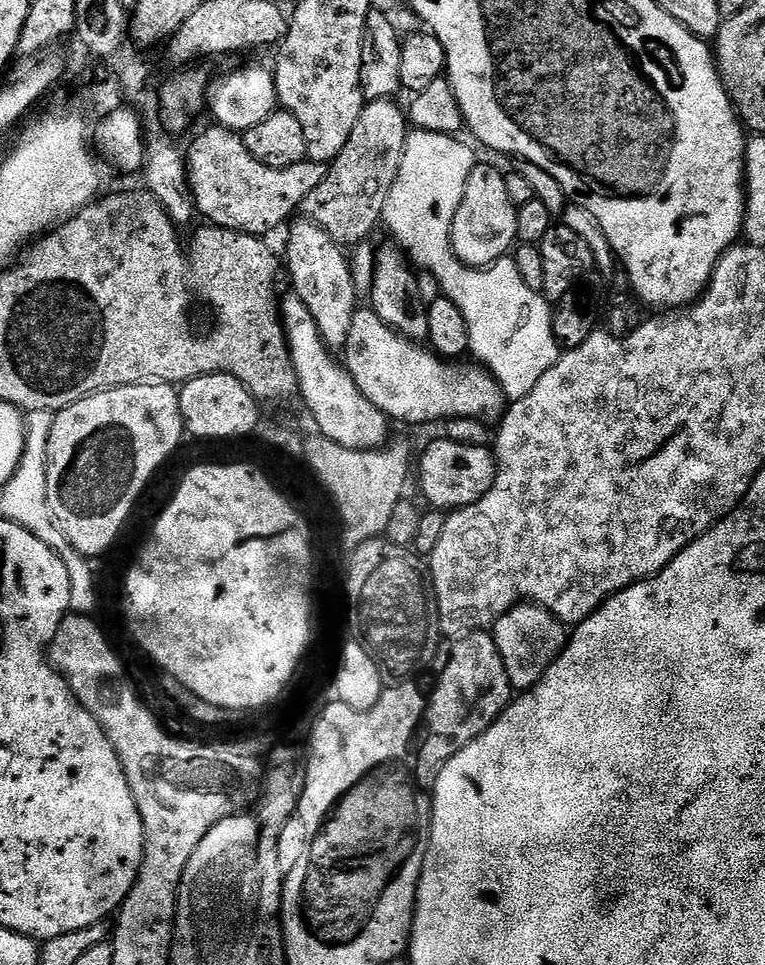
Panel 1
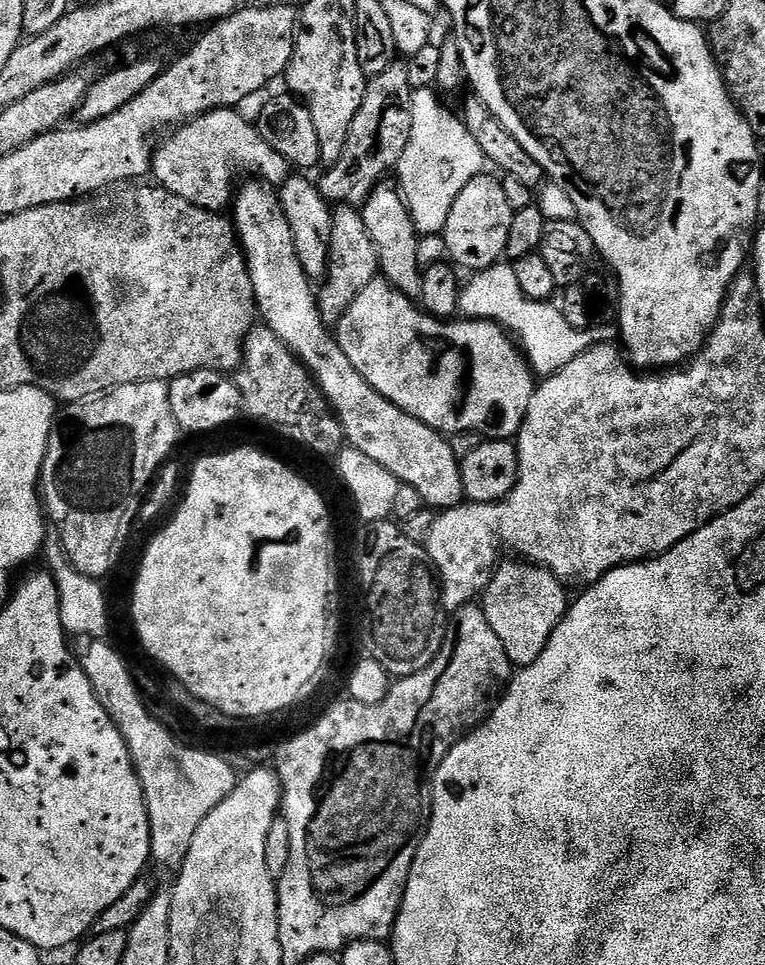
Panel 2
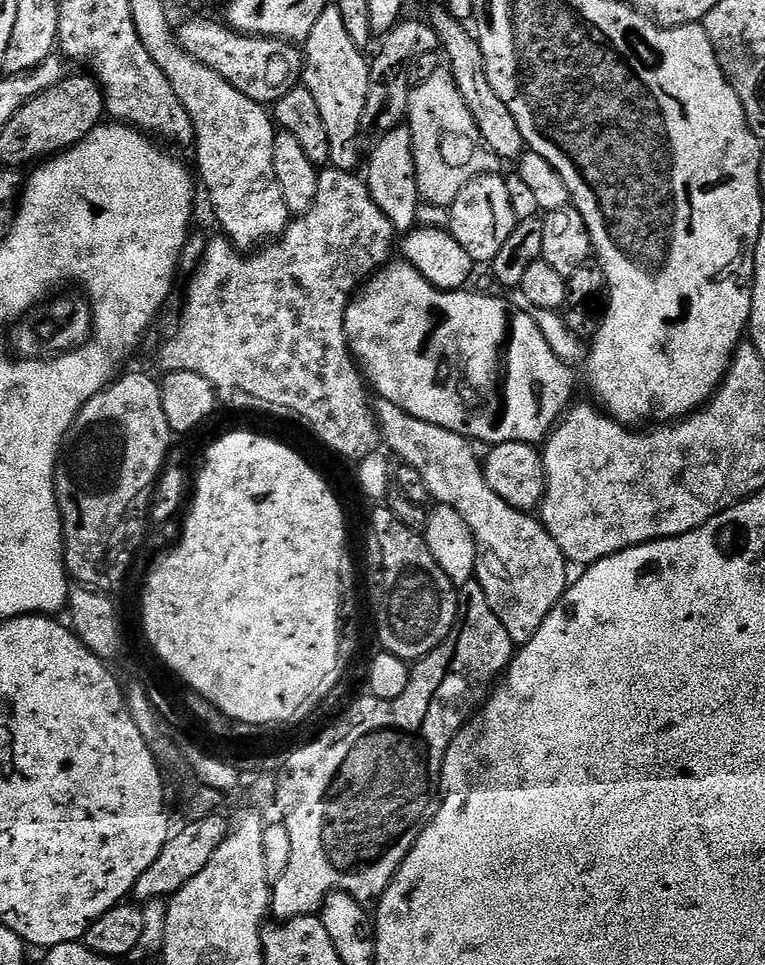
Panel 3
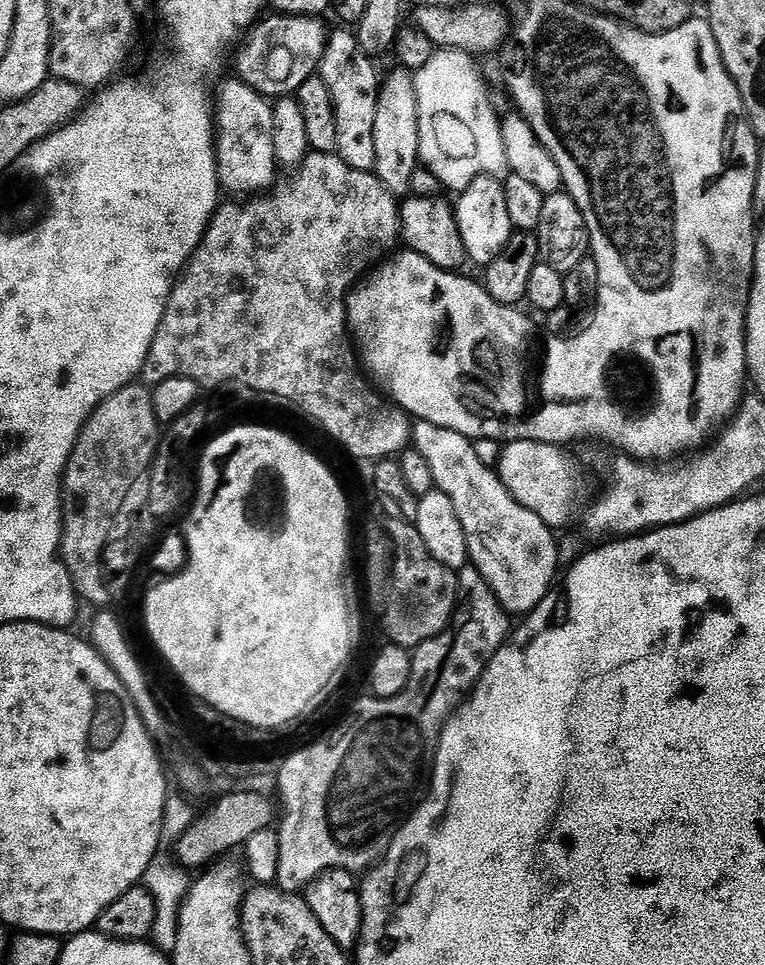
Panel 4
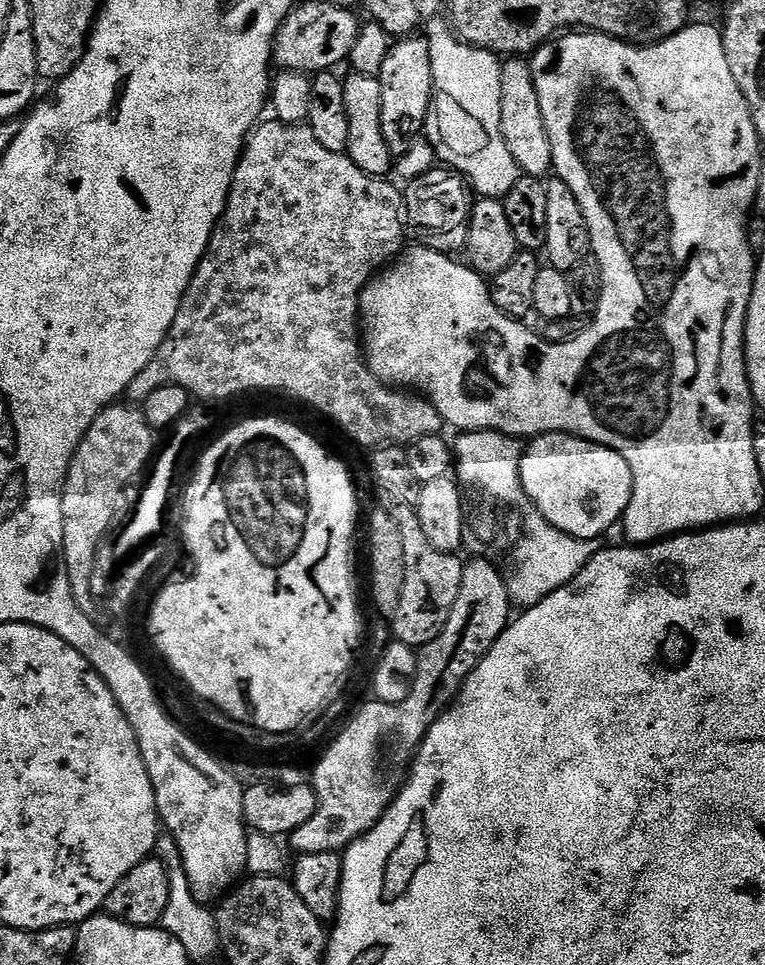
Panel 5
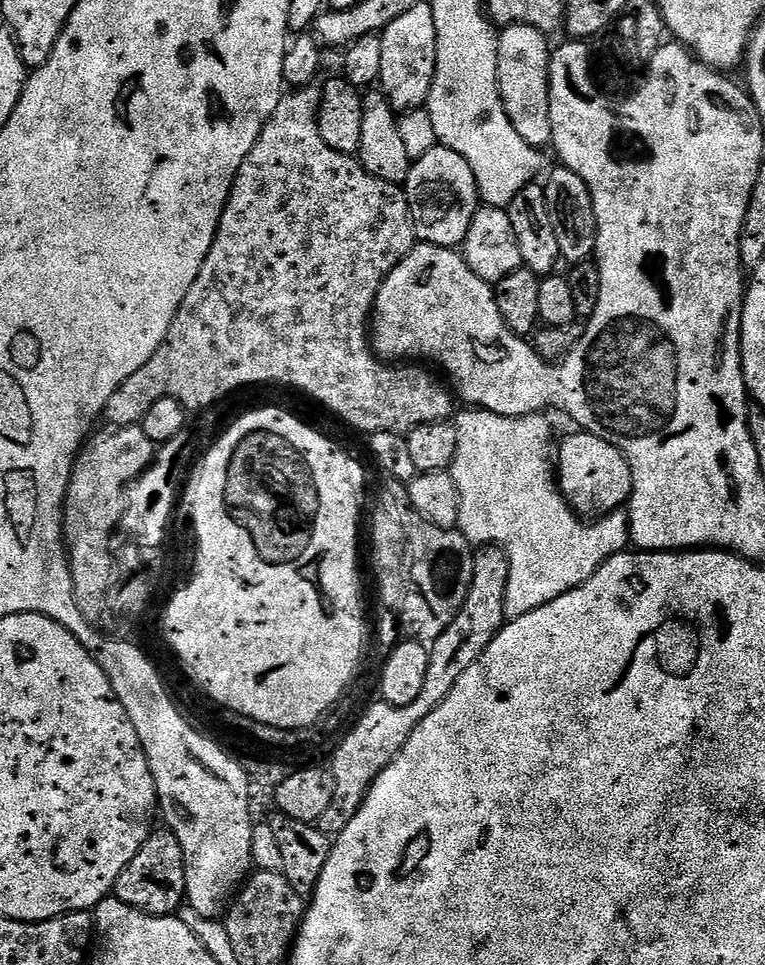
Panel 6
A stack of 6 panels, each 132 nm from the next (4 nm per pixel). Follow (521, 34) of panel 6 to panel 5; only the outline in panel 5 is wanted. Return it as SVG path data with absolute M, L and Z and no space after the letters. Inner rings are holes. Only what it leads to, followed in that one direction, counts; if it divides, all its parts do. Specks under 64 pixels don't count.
M524 58L505 59L500 70L500 81L502 138L510 154L514 154L514 162L518 162L523 175L547 177L553 171L550 138L546 134L546 122L542 122L542 106L538 106L538 90L534 90L534 78L529 61Z

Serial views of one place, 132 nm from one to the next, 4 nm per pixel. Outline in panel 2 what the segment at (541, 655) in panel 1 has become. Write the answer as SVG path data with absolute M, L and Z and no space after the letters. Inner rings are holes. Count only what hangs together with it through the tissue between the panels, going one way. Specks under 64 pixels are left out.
M520 558L508 559L497 564L492 573L492 581L482 593L482 607L486 622L490 622L494 634L498 634L498 639L502 641L506 658L521 669L530 666L530 662L534 662L538 654L546 650L550 634L554 634L568 612L570 596L564 593L566 588L562 581L548 569Z

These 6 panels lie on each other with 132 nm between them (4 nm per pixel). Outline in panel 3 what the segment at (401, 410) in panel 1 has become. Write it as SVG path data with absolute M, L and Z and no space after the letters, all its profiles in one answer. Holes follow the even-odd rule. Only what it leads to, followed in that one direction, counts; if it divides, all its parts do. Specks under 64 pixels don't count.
M396 259L385 264L355 293L344 315L344 333L348 339L348 351L352 353L352 358L356 361L365 381L370 385L371 391L375 395L377 392L381 396L379 398L381 401L391 404L394 408L400 408L408 416L450 430L469 442L481 440L482 443L488 444L487 446L510 442L539 445L552 431L573 399L571 398L573 369L559 360L554 350L550 350L550 346L544 343L544 335L542 330L538 330L535 315L531 311L523 310L524 312L518 313L512 320L512 308L502 297L483 296L480 292L468 292L469 290L446 292L443 288L436 288L426 278L422 278L419 270L407 260Z

